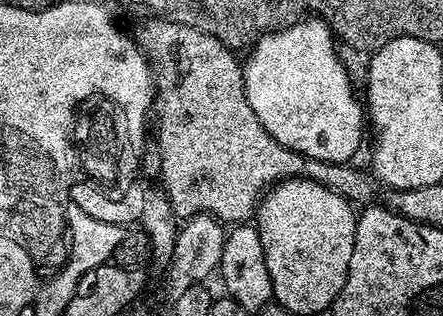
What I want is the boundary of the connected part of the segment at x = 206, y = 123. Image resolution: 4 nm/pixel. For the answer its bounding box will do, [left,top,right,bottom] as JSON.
[139,20,379,224]

